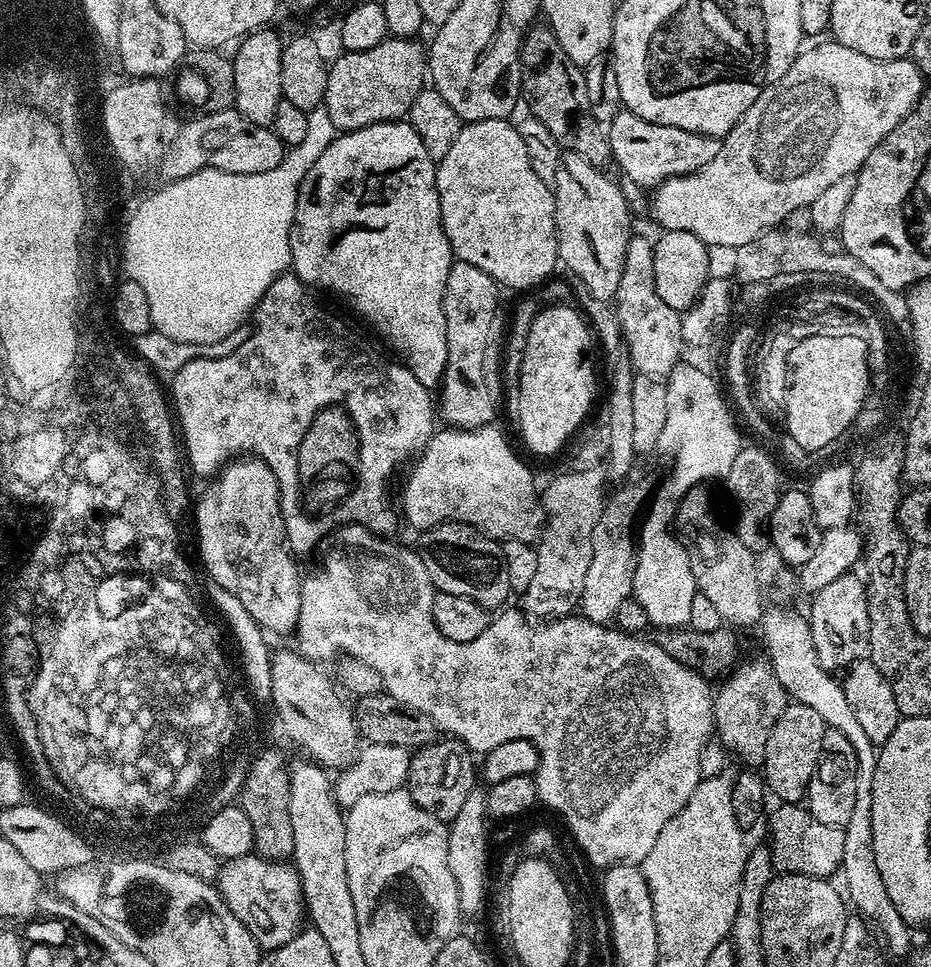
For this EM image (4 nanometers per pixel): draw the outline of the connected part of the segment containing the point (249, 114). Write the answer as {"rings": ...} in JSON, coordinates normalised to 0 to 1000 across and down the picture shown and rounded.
{"rings":[[[291,28],[276,29],[267,33],[252,47],[253,58],[248,59],[251,68],[252,115],[258,116],[269,126],[291,129],[294,114],[299,114],[303,93],[303,52],[305,46]]]}

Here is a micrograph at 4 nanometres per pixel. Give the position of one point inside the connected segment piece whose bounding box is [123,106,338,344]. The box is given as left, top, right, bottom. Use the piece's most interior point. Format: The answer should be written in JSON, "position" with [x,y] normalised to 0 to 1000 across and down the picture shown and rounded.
{"position":[222,256]}

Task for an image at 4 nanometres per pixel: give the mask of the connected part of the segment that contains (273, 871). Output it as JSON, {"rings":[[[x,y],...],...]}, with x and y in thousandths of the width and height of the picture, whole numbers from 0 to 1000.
{"rings":[[[274,883],[242,888],[236,895],[234,917],[236,928],[247,937],[251,949],[264,958],[280,981],[299,982],[328,959],[327,921],[313,892],[284,889]]]}

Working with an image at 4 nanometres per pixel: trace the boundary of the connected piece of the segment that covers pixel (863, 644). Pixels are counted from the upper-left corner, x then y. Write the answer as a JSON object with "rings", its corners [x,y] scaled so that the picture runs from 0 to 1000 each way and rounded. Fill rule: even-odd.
{"rings":[[[919,594],[896,598],[892,606],[883,606],[871,620],[872,630],[867,630],[866,636],[881,688],[898,697],[901,691],[910,692],[919,684],[929,681],[934,660],[934,631],[930,627],[928,600]]]}

